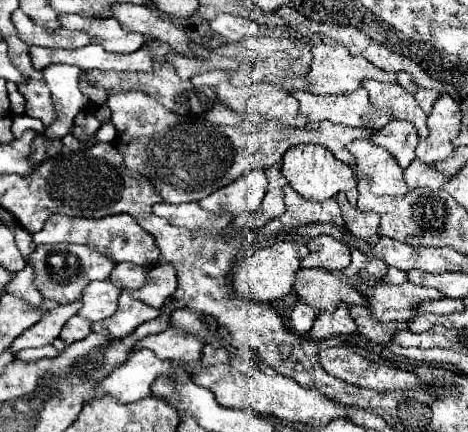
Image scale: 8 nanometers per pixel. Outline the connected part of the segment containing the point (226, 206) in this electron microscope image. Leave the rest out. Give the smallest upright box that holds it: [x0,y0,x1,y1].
[200,166,266,216]

